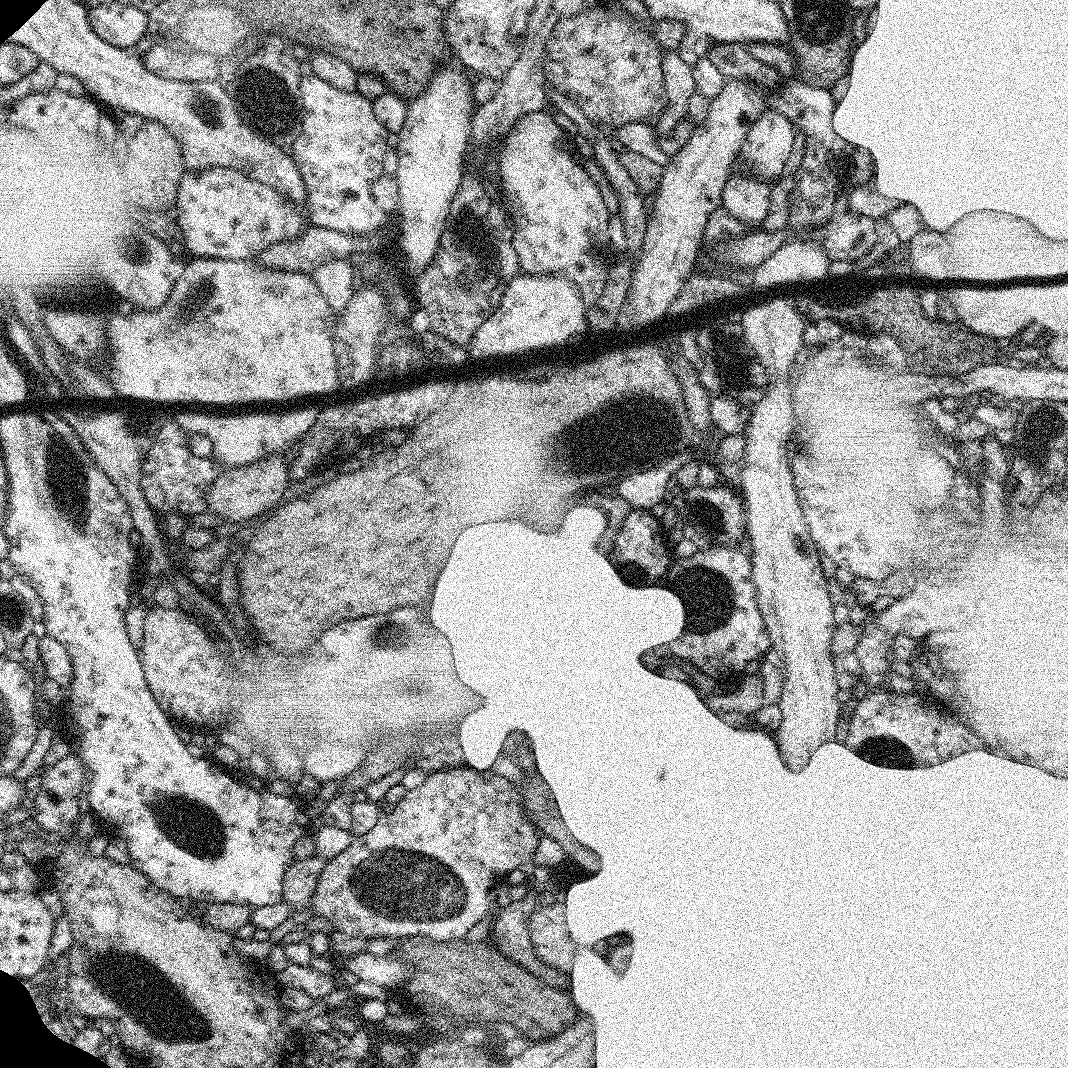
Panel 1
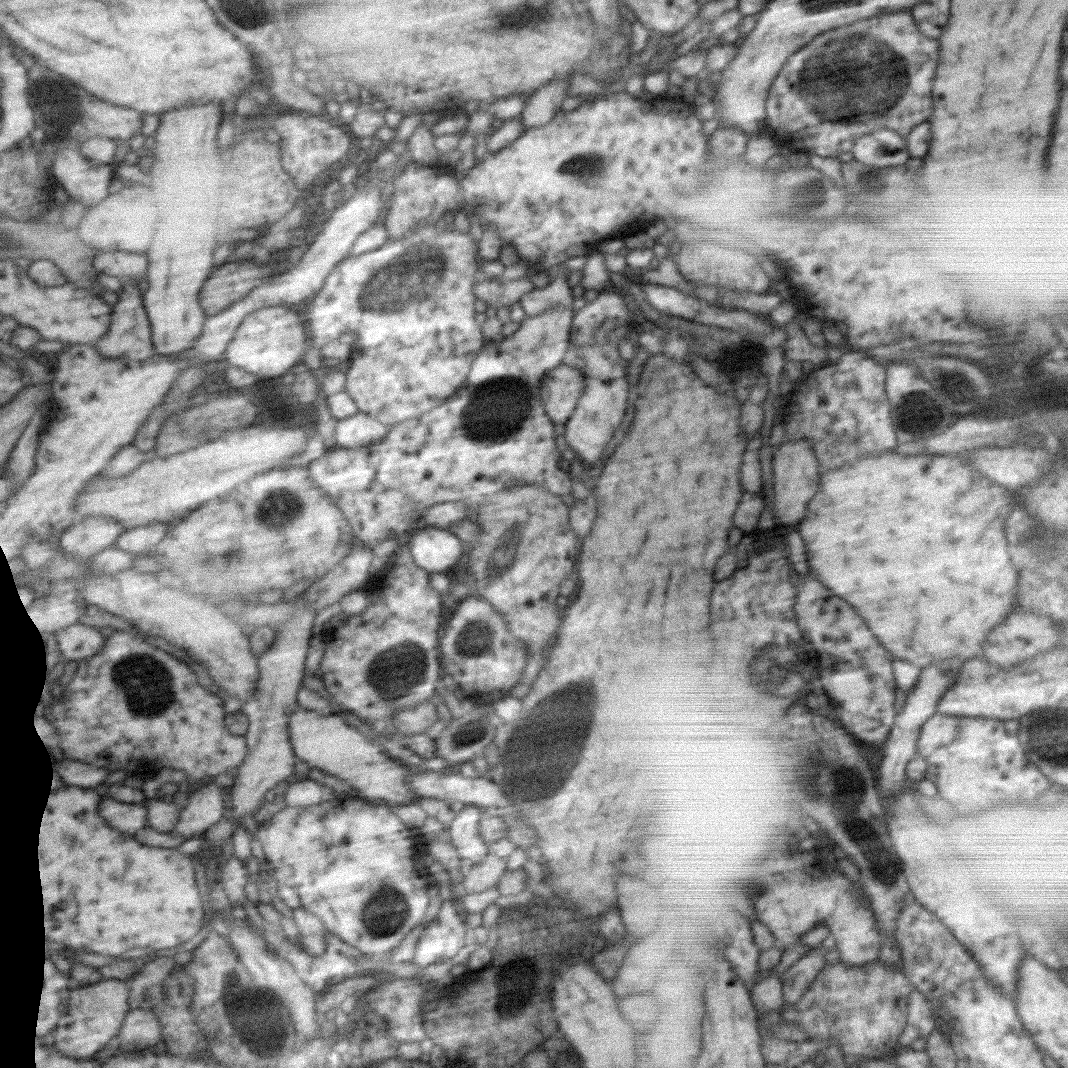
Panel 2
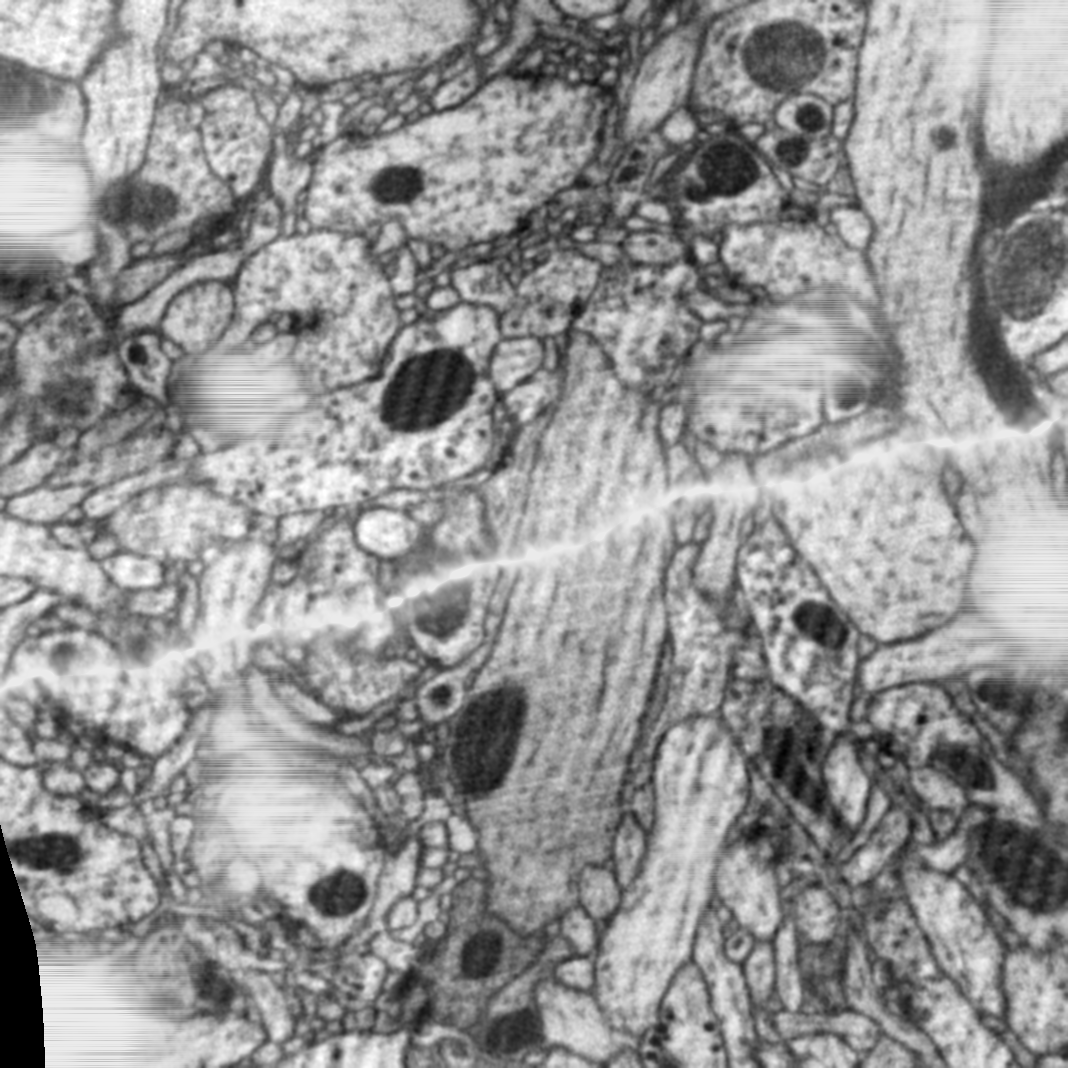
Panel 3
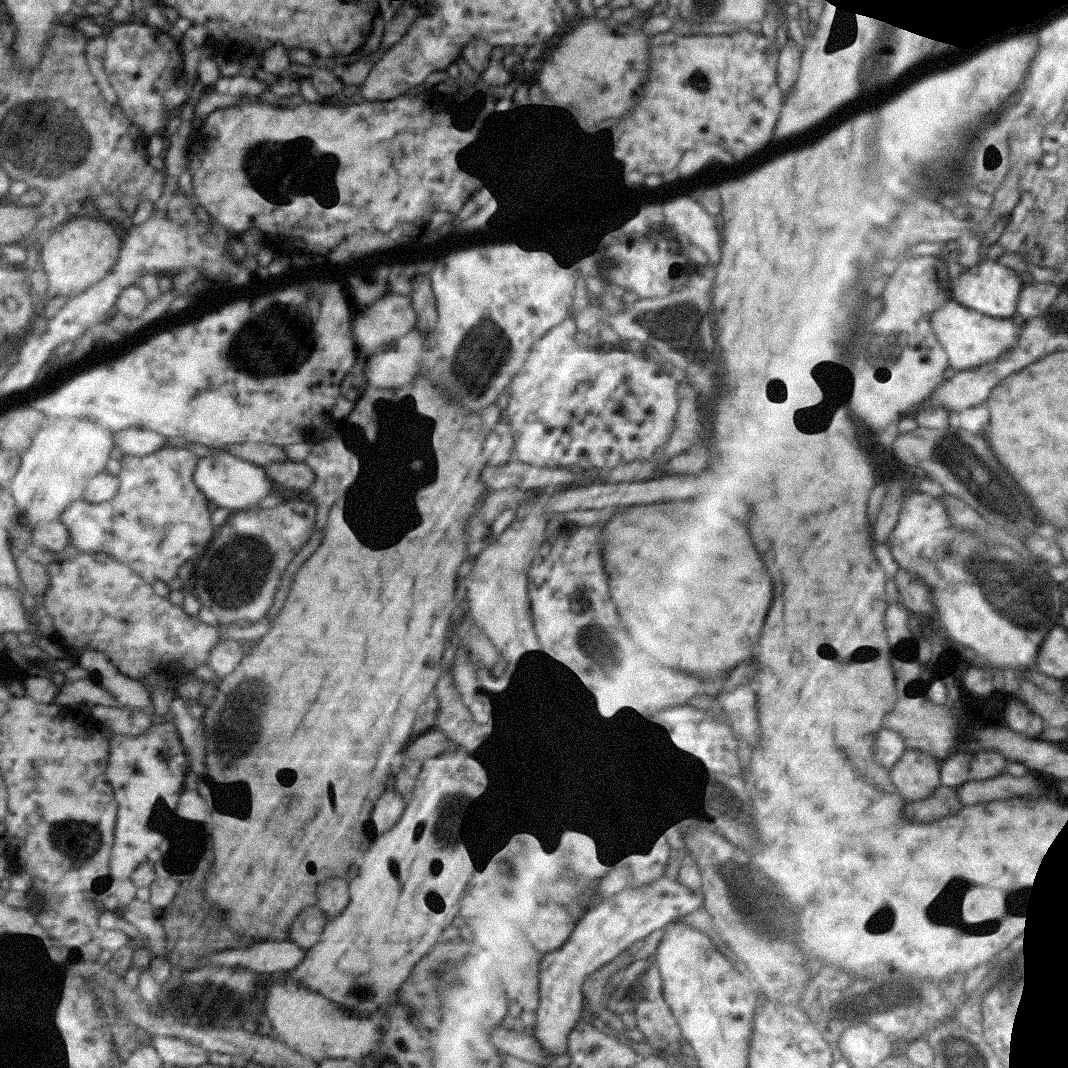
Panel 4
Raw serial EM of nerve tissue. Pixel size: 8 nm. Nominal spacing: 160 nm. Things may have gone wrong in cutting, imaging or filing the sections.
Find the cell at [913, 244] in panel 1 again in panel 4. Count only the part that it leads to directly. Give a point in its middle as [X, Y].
[177, 1052]

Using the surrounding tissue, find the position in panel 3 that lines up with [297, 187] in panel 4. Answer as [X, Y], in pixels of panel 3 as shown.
[401, 198]

